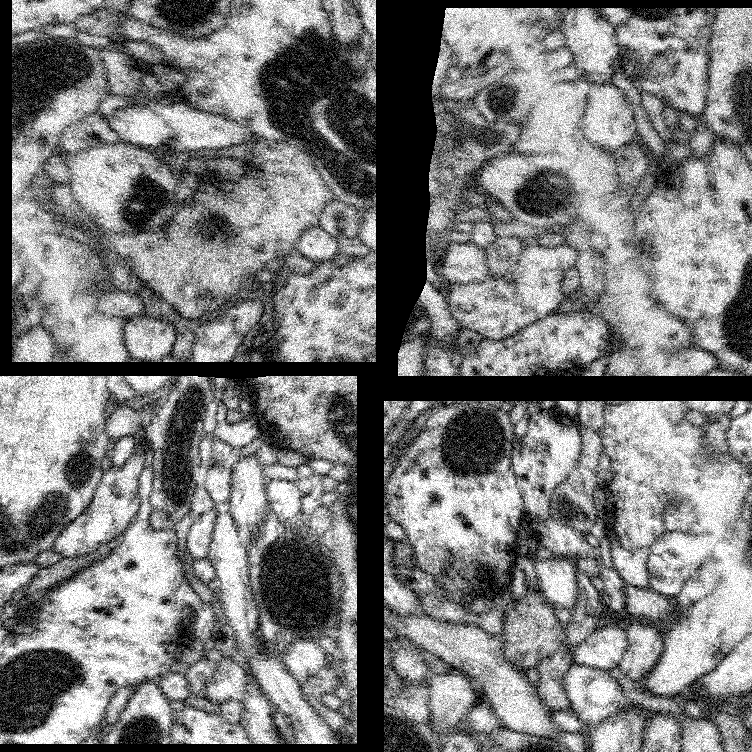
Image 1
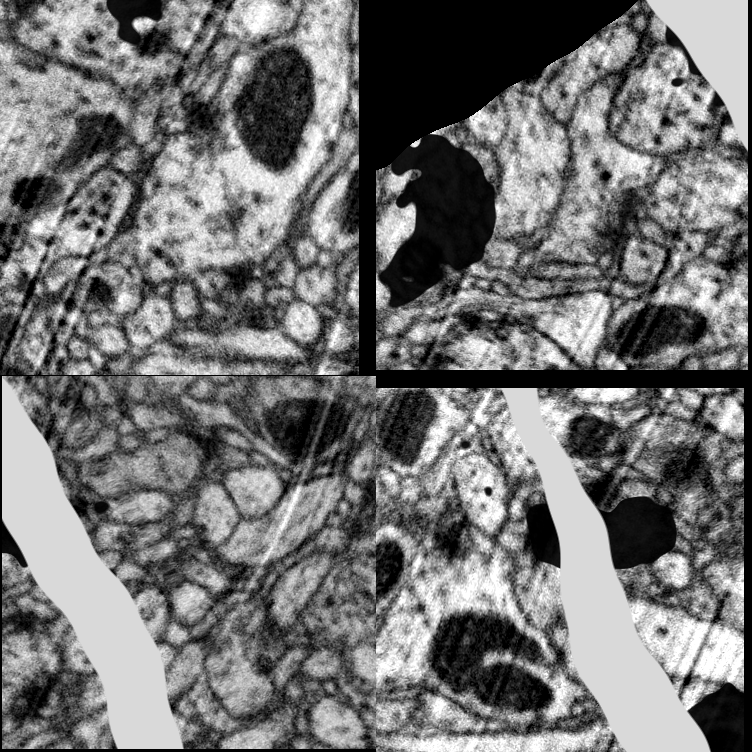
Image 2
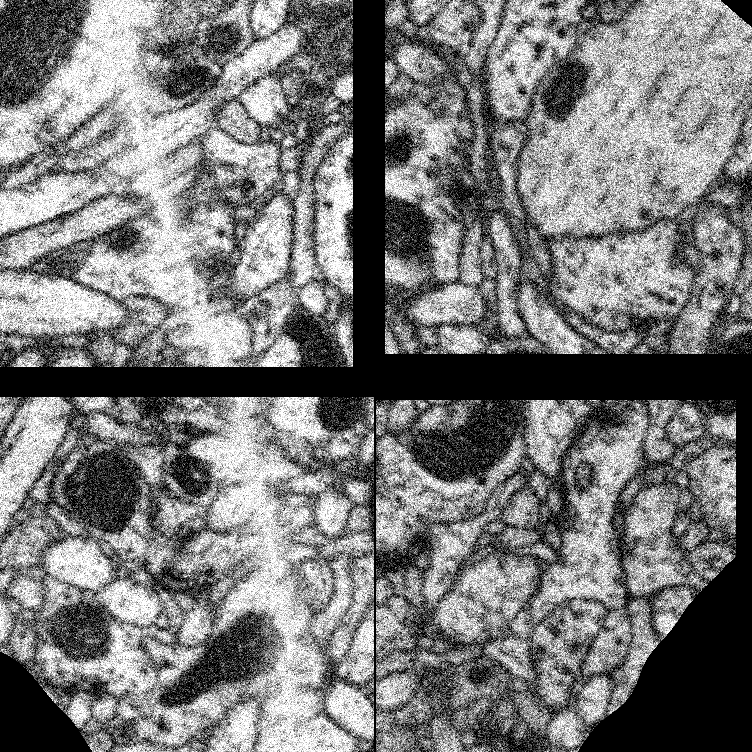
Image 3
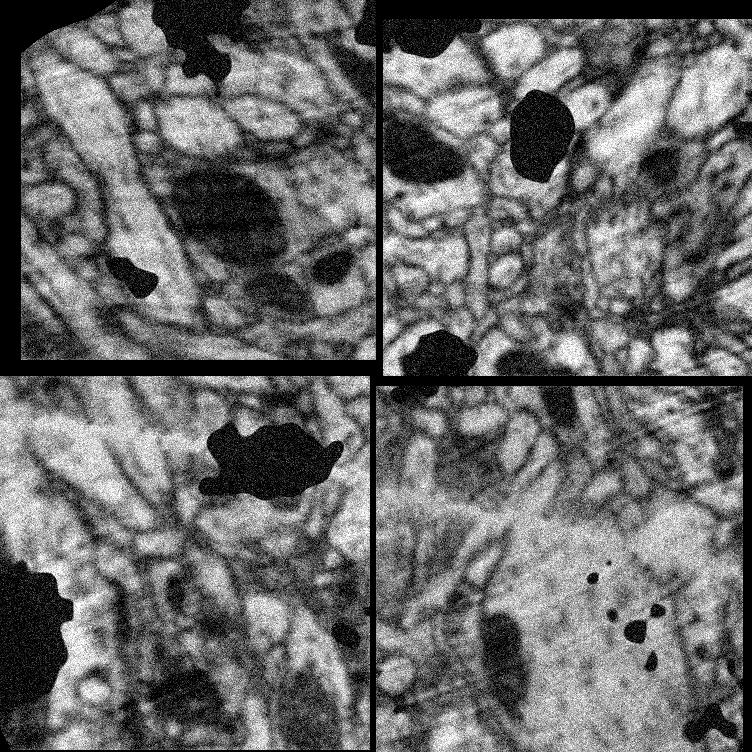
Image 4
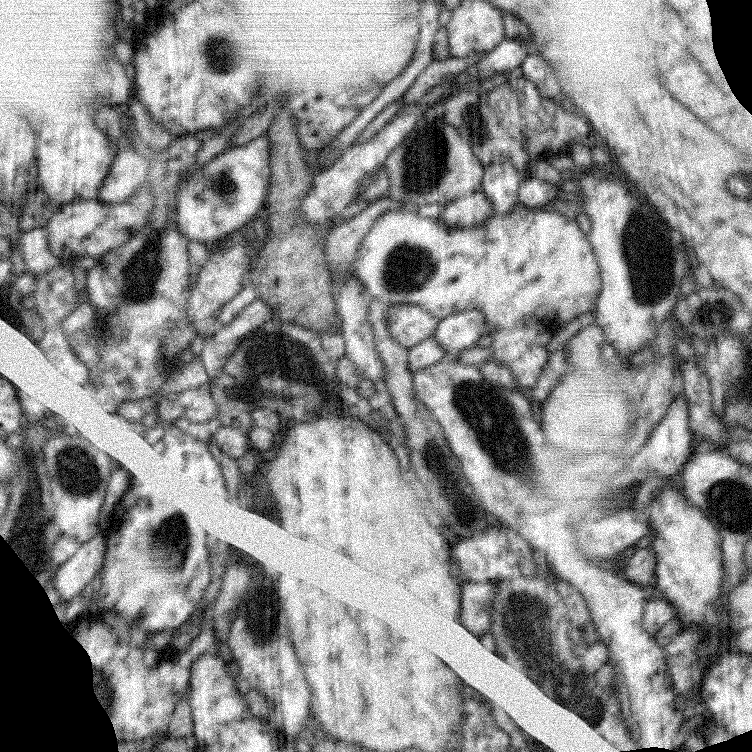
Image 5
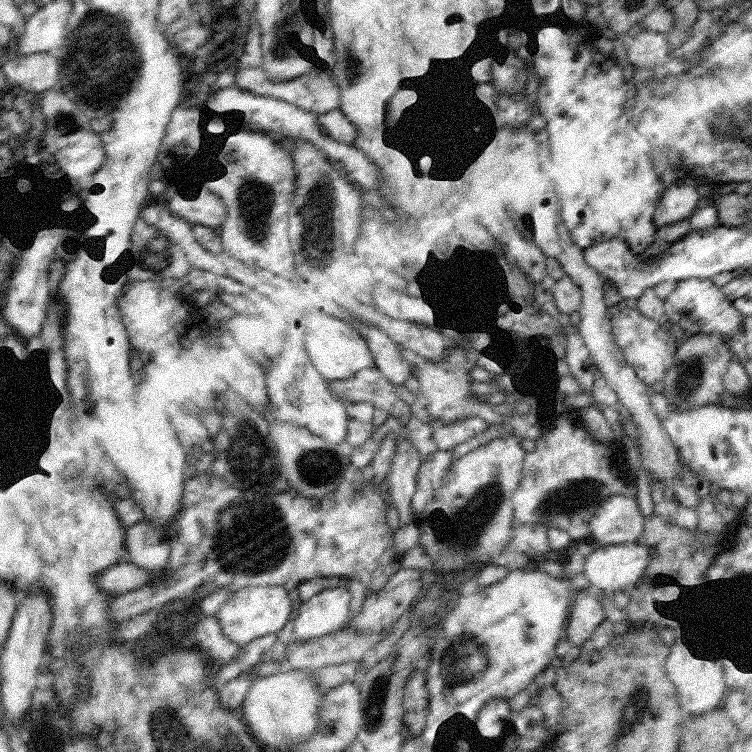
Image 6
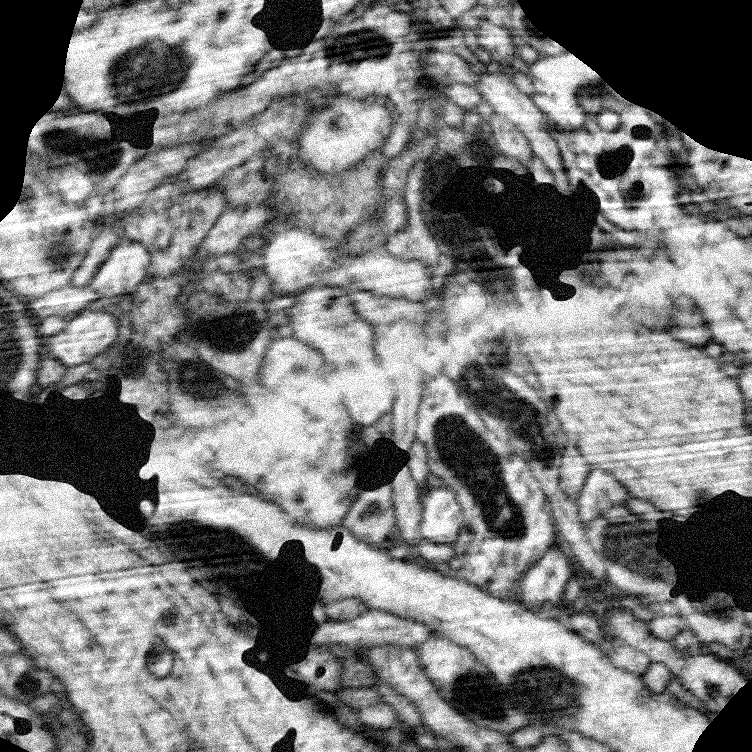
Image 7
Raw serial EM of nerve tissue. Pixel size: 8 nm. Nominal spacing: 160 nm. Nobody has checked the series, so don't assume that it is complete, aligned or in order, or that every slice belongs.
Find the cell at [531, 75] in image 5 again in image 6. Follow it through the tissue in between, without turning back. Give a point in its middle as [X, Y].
[146, 549]

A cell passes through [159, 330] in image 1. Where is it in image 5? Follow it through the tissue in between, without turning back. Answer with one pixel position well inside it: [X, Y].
[475, 25]

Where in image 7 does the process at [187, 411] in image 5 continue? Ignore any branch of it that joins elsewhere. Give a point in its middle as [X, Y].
[512, 142]

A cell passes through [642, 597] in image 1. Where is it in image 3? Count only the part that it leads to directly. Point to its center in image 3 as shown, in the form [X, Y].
[317, 572]

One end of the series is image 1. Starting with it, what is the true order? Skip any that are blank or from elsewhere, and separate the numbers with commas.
1, 2, 3, 4, 6, 7, 5

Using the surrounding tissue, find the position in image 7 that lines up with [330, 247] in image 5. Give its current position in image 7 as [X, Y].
[319, 245]

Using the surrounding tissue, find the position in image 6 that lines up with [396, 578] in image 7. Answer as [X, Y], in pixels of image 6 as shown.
[121, 213]

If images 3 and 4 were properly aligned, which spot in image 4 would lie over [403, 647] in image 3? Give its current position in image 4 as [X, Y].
[569, 166]

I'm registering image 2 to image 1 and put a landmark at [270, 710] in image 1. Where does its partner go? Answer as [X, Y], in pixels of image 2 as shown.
[348, 344]

